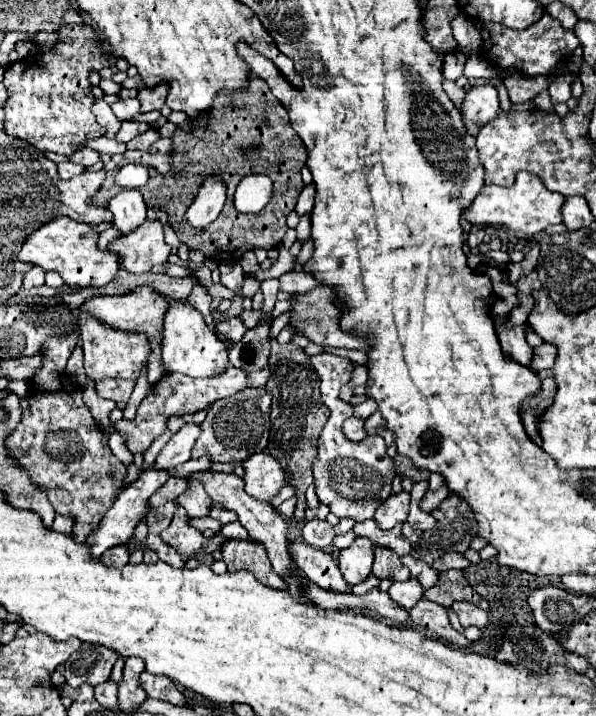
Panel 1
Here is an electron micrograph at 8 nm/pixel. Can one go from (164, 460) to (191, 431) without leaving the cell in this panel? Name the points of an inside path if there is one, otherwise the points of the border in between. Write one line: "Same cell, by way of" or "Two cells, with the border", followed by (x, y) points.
Same cell, by way of (177, 448)

